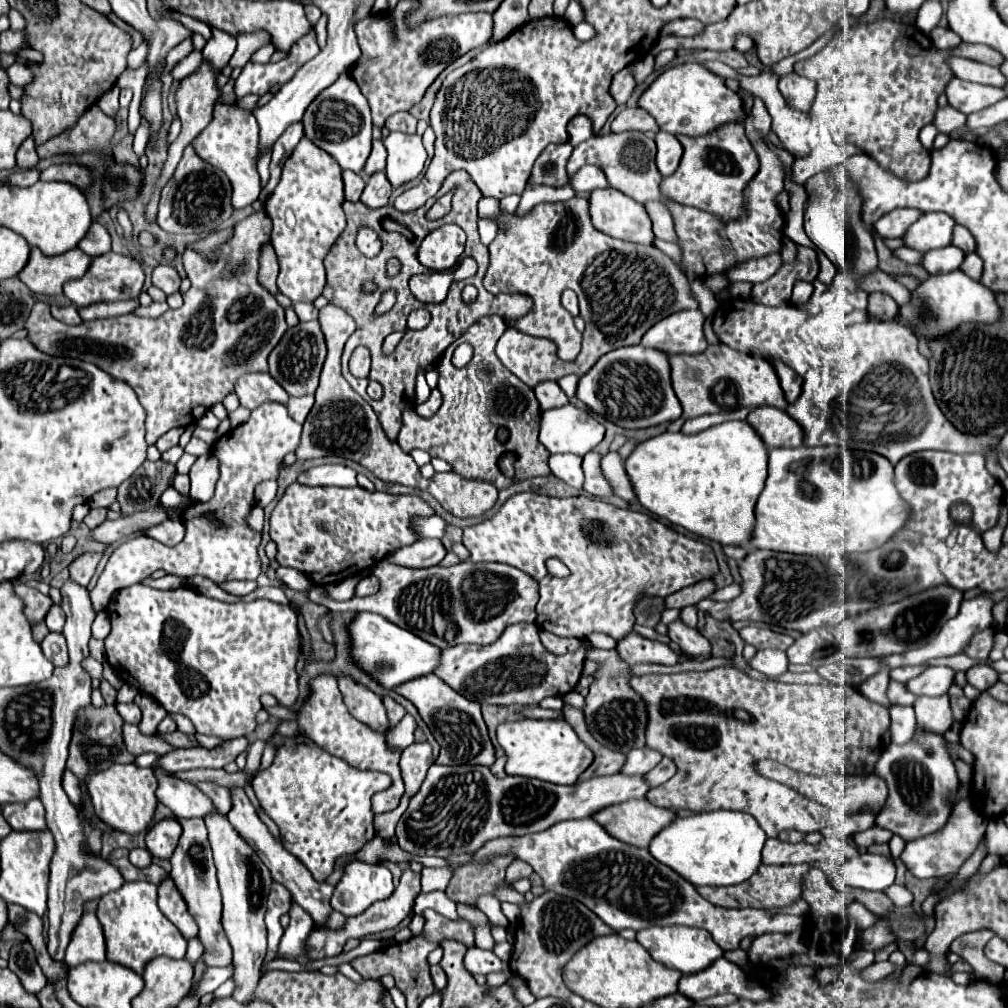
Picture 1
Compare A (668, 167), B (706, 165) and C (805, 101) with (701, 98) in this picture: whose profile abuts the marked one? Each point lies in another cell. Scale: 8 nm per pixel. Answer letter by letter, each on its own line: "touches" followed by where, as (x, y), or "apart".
A: touches (668, 132)
B: touches (708, 131)
C: apart

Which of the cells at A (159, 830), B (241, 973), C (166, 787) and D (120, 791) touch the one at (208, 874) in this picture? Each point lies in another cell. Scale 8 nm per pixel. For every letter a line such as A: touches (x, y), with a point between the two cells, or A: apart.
A: touches (178, 839)
B: touches (219, 890)
C: touches (191, 818)
D: apart

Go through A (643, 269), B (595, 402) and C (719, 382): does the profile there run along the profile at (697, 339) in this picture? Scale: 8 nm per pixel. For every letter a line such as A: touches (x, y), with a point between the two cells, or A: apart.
A: touches (664, 318)
B: touches (654, 348)
C: touches (689, 353)

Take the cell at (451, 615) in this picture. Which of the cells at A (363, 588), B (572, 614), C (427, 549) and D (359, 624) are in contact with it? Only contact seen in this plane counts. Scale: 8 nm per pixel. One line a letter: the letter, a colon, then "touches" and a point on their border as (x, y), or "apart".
A: touches (376, 591)
B: touches (520, 570)
C: touches (410, 566)
D: touches (400, 627)

